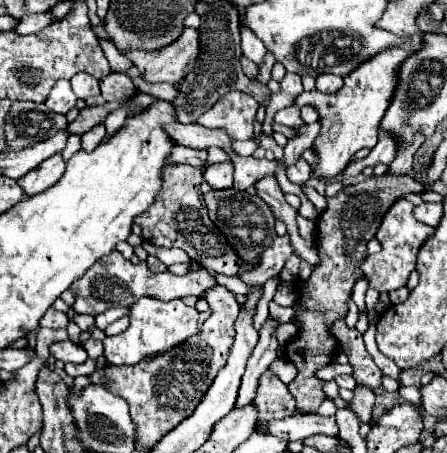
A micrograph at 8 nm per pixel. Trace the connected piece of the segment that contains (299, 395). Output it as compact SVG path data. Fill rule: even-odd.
M382 175L382 177L370 177L356 185L348 185L336 197L328 197L328 207L326 211L320 213L316 223L316 233L318 233L316 249L318 249L320 263L312 269L312 275L306 281L300 281L296 285L298 301L292 309L294 309L294 321L298 325L298 337L284 347L286 357L298 369L298 375L288 385L288 389L294 395L296 409L300 413L314 413L320 407L320 403L326 399L322 391L324 381L316 377L316 371L332 363L332 357L336 353L338 341L330 329L332 323L336 319L342 319L348 311L346 299L352 293L356 277L362 275L360 259L368 255L366 243L376 235L380 219L384 217L384 211L388 211L388 207L392 205L392 199L400 199L406 193L420 193L420 191L424 191L424 187L412 177Z

